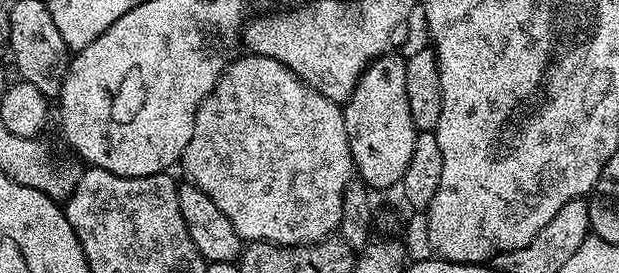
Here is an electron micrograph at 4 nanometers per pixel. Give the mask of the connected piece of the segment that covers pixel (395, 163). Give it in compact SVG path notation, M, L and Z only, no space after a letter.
M394 54L382 55L366 66L342 113L357 178L371 189L397 188L401 184L404 169L408 169L408 161L412 157L416 134L412 109L408 109L406 59Z

